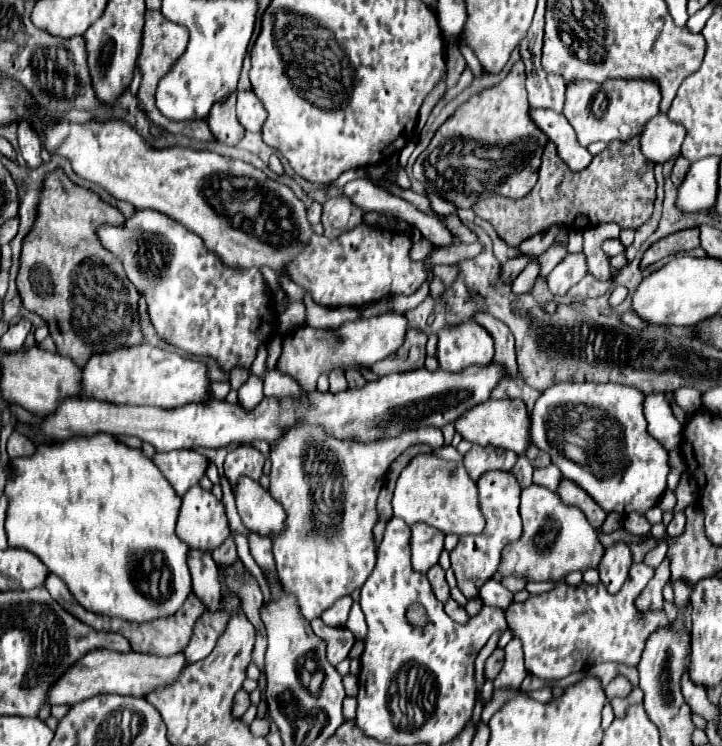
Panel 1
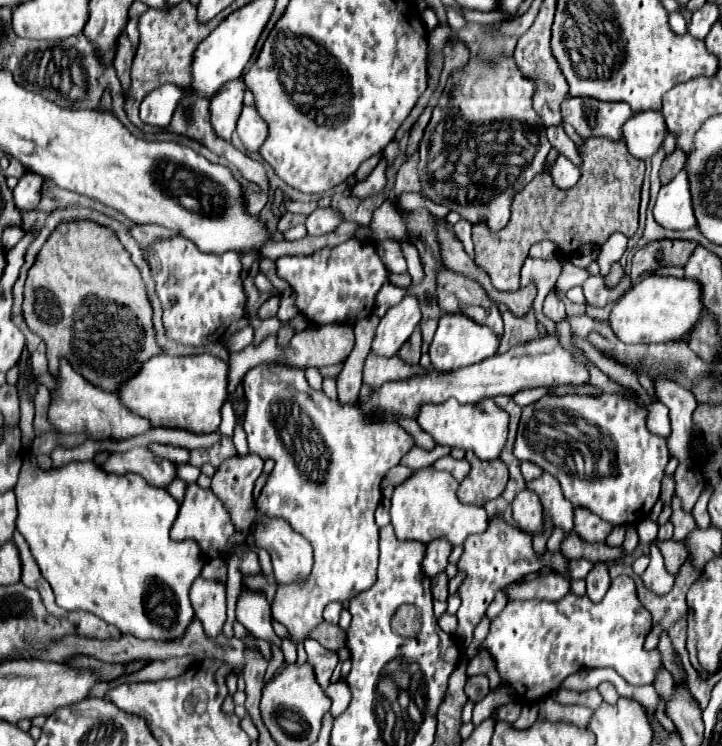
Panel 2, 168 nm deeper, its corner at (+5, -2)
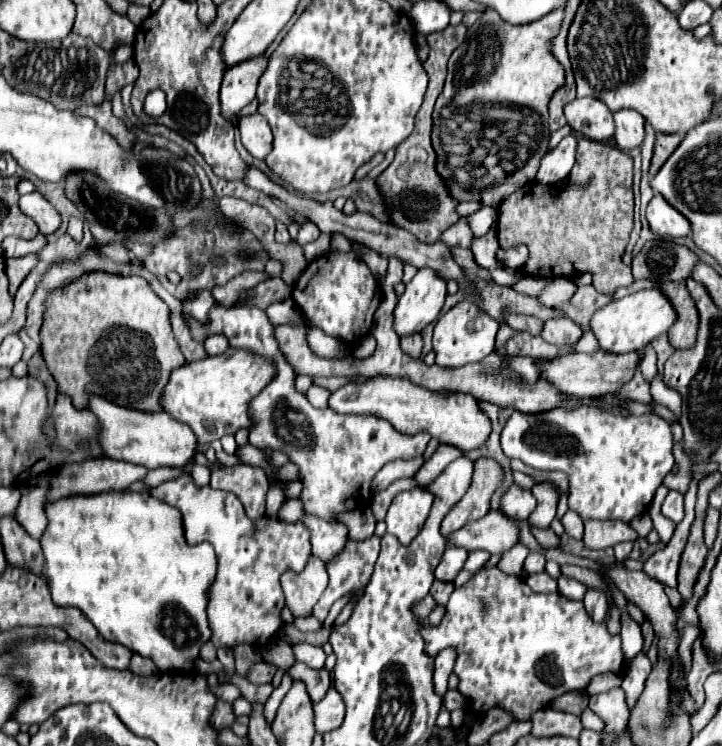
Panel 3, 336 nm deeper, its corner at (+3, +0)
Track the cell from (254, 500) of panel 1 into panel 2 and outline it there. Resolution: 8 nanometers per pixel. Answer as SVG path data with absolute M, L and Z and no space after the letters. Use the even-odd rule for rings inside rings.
M258 516L258 522L264 528L256 526L254 532L260 532L256 542L272 556L276 584L306 584L314 564L312 544L284 524L284 520Z

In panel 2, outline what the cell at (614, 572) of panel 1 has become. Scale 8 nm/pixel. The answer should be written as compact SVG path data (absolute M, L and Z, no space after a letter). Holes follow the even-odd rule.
M596 562L592 572L586 576L586 596L592 602L600 602L604 598L604 594L610 588L610 576L608 576L608 568L602 562Z

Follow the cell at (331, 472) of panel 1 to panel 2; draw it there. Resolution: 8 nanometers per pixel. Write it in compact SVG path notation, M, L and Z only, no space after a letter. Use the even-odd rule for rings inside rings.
M263 363L252 368L244 376L242 386L246 396L244 432L248 438L250 454L258 454L264 460L276 460L276 466L256 500L256 508L268 518L286 520L294 532L300 532L304 538L310 540L316 556L308 588L278 586L278 594L272 604L274 620L284 624L292 636L292 642L282 640L284 662L294 664L296 644L312 628L324 622L324 608L330 602L348 602L350 598L368 590L376 582L378 526L374 524L374 510L382 498L380 482L384 474L390 468L394 468L410 448L414 448L414 438L394 420L384 420L376 418L374 414L366 414L356 404L342 406L336 400L328 400L322 392L316 392L308 386L302 370Z

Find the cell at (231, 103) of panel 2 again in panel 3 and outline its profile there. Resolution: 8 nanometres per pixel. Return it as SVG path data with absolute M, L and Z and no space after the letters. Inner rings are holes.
M258 56L226 70L220 88L220 106L222 106L222 116L226 116L228 122L236 122L238 110L242 110L250 100L254 100L256 84L264 68L266 68L266 58Z

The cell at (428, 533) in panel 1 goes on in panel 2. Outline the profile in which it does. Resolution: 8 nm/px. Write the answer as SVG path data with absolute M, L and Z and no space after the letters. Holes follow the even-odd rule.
M434 540L426 548L428 548L428 552L424 556L424 572L428 576L436 576L436 574L444 572L448 566L448 556L452 552L452 544L448 544L448 540Z

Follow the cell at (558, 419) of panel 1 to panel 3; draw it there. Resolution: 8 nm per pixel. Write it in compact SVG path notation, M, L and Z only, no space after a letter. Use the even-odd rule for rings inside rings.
M580 406L574 410L554 408L542 414L514 414L508 418L502 430L502 450L508 458L518 458L526 466L536 470L550 472L566 472L568 474L568 506L582 516L582 520L622 520L630 522L638 514L646 512L656 488L662 484L664 476L674 466L672 456L672 432L670 424L658 414L642 414L642 416L622 416L612 414L604 408L596 406Z

